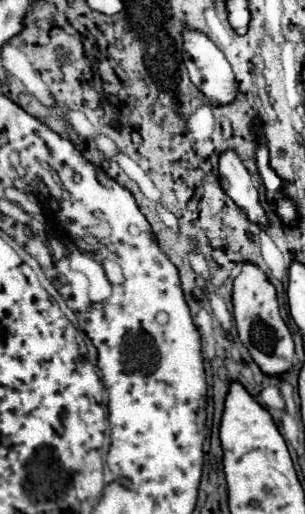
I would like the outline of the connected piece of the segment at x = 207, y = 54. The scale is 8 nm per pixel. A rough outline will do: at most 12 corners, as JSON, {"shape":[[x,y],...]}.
{"shape":[[185,30],[183,62],[213,106],[235,102],[239,84],[223,52]]}

